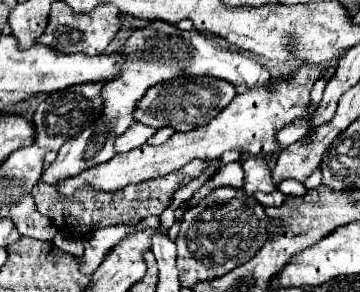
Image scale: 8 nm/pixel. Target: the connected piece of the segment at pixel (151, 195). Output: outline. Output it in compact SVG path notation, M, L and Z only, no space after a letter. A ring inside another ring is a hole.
M195 159L191 163L187 163L183 169L171 173L171 175L165 175L165 177L159 177L159 179L149 179L147 183L137 183L135 187L125 187L123 191L113 191L113 193L105 193L105 191L95 191L91 187L85 187L85 189L79 189L73 197L59 197L55 187L39 181L31 195L35 199L35 205L39 207L39 213L43 213L45 217L49 217L61 231L69 231L71 233L71 221L77 221L77 227L75 231L77 233L85 233L87 227L91 229L97 229L97 227L103 227L103 225L117 225L117 223L137 223L139 219L147 217L147 215L161 215L175 191L179 189L179 185L183 183L183 179L199 179L203 175L203 171L209 169L209 161L203 161L203 159Z

